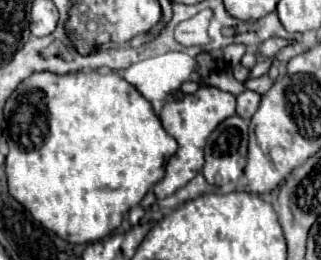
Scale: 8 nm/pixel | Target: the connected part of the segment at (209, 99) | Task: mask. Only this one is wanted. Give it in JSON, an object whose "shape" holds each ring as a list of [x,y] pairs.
{"shape":[[[208,86],[198,88],[194,94],[186,94],[180,100],[170,100],[164,104],[160,112],[160,122],[164,130],[178,142],[178,150],[166,162],[164,178],[154,186],[154,194],[158,200],[174,194],[180,186],[190,182],[202,170],[206,140],[210,138],[214,128],[234,112],[236,112],[236,98],[230,92],[222,92],[218,88],[208,88]]]}

